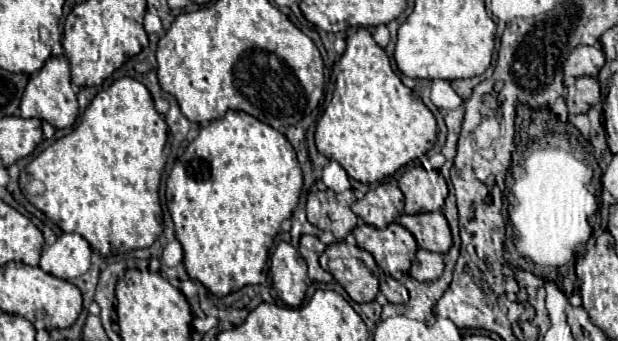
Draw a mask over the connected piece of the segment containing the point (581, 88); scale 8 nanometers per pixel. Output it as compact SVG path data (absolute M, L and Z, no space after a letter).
M594 77L572 79L566 87L566 105L570 113L586 113L601 98L600 85Z

